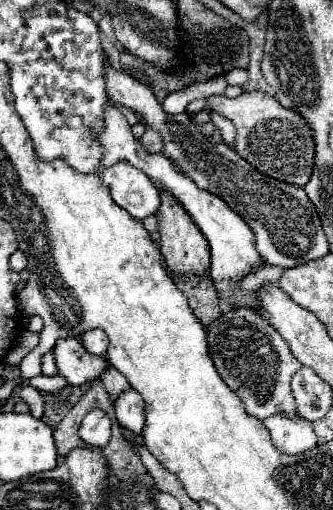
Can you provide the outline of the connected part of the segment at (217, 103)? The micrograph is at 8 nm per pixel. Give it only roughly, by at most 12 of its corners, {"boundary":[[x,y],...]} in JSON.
{"boundary":[[265,92],[209,96],[259,172],[303,188],[313,130]]}

